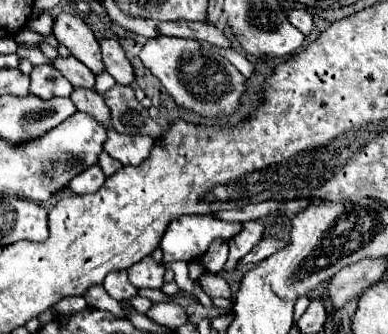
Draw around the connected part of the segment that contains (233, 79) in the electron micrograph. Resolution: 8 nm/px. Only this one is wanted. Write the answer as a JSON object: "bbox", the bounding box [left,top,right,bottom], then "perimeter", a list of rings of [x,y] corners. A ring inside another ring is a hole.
{"bbox":[138,37,246,117],"perimeter":[[[156,37],[148,39],[138,55],[156,75],[166,91],[174,97],[176,105],[188,111],[194,111],[202,117],[228,117],[232,115],[242,95],[246,93],[246,77],[222,55],[202,49],[198,41],[194,39],[180,39],[180,37]]]}

